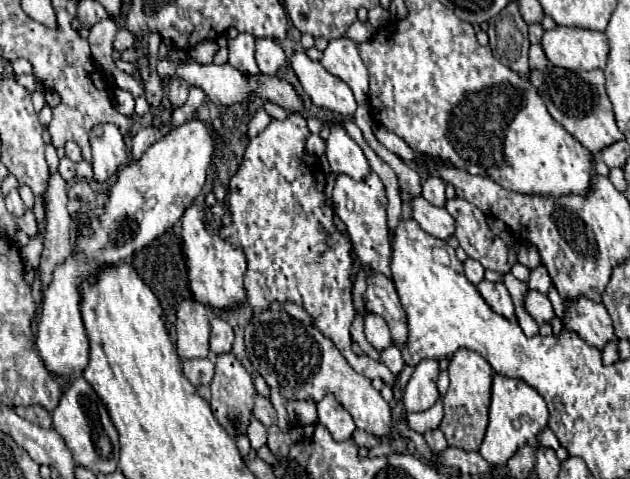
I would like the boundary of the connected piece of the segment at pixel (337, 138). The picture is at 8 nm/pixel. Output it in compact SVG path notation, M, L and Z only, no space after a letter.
M338 123L332 125L330 137L326 139L326 155L336 175L350 175L356 181L362 181L372 171L358 143L350 139Z

